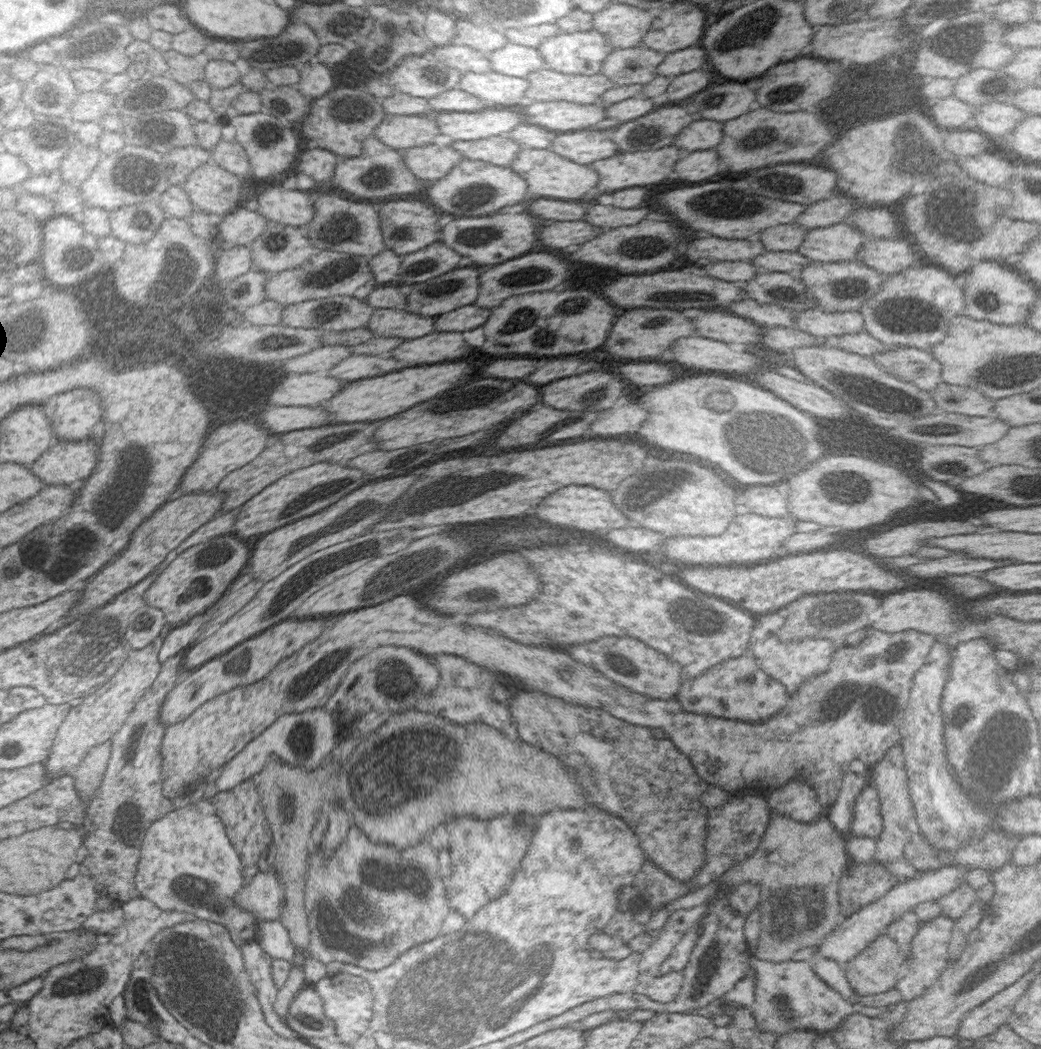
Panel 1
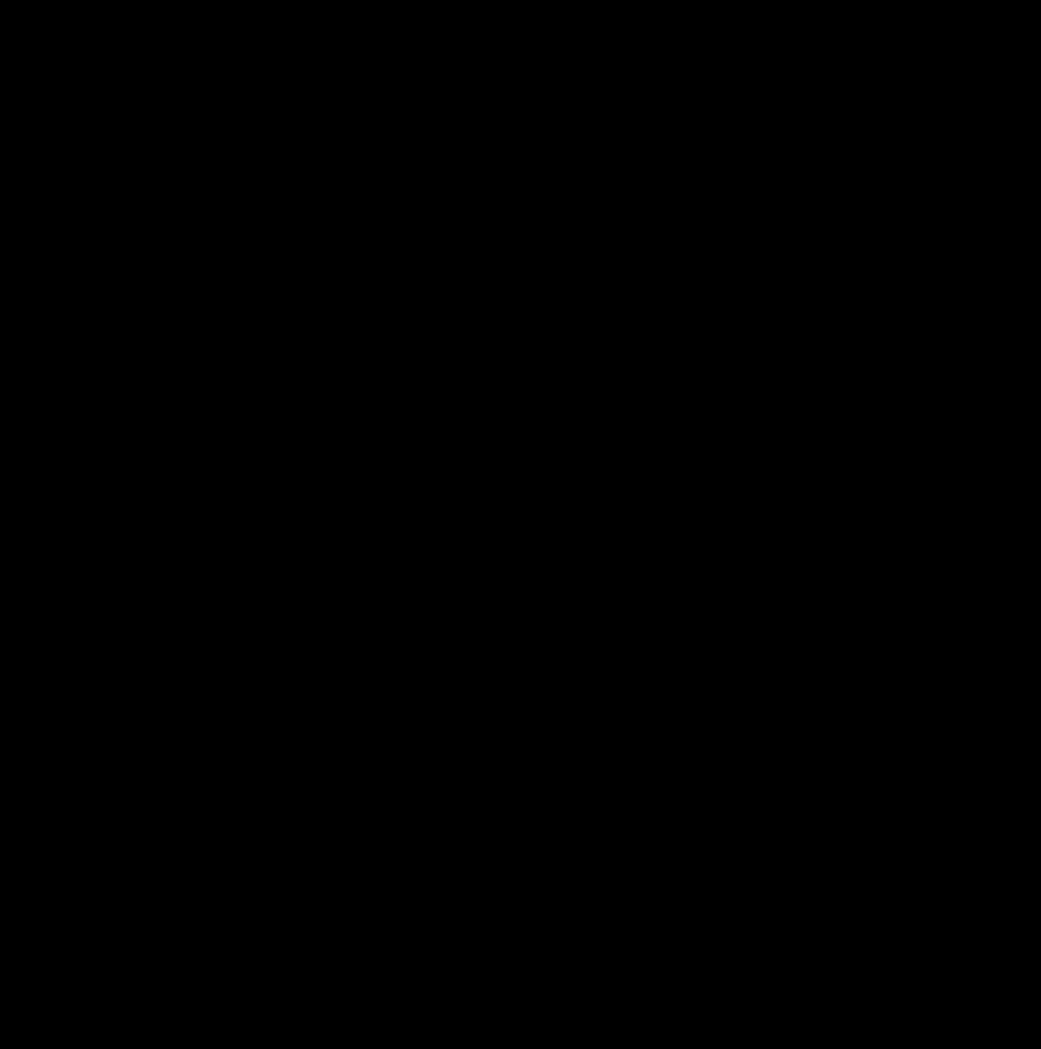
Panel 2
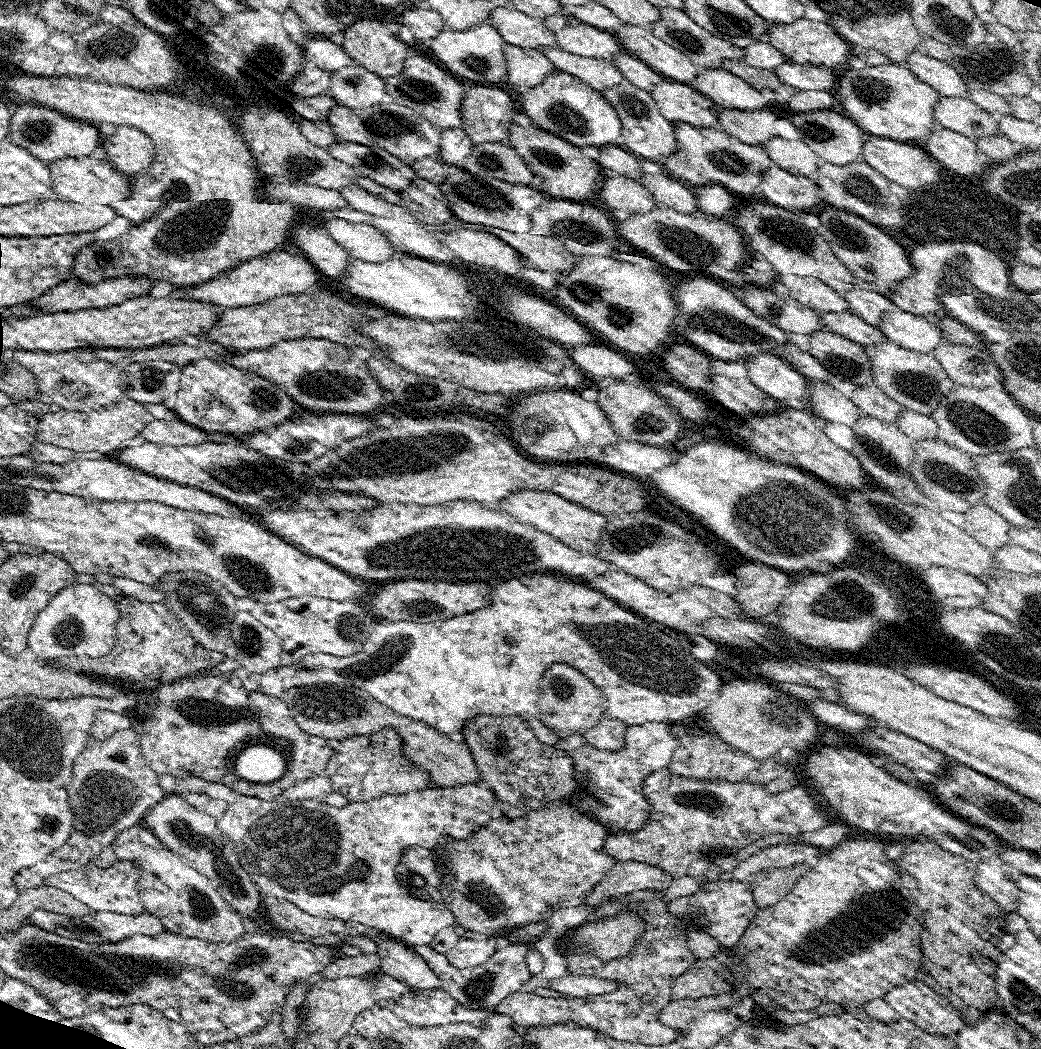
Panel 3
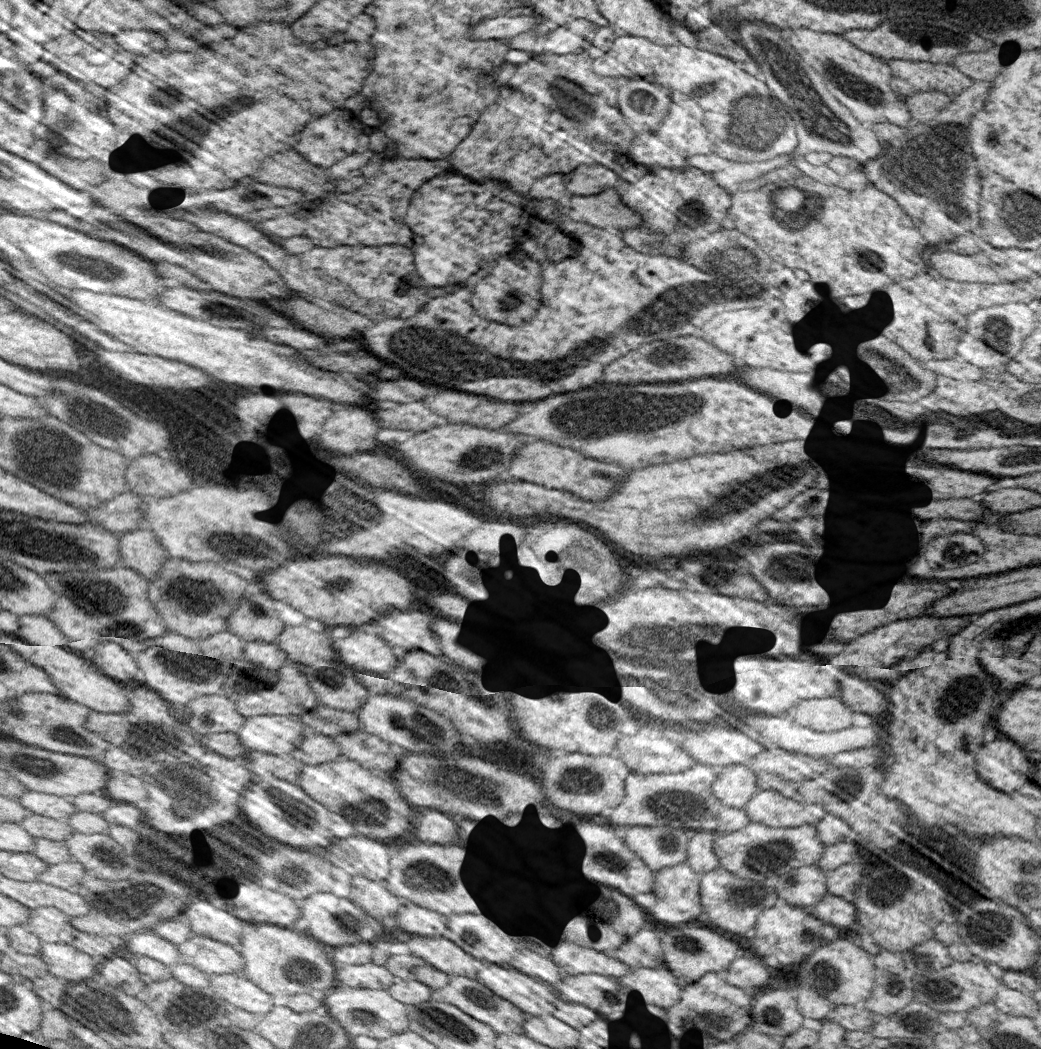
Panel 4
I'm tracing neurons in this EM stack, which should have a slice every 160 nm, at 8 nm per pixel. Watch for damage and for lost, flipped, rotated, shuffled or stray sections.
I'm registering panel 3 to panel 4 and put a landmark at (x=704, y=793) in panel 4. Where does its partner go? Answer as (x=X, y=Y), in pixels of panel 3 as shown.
(x=440, y=193)

